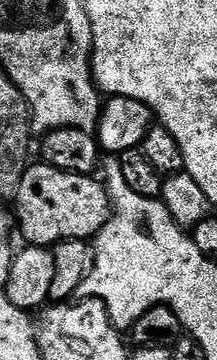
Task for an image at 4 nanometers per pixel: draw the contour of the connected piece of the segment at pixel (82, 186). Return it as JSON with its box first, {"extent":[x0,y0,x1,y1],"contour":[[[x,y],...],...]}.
{"extent":[16,162,112,248],"contour":[[[41,162],[31,163],[20,182],[20,190],[16,201],[16,207],[18,207],[16,228],[17,231],[18,228],[22,231],[22,236],[26,239],[25,243],[30,246],[50,248],[55,244],[59,244],[61,240],[89,241],[97,236],[99,230],[110,219],[112,209],[110,207],[110,196],[107,195],[105,187],[99,181],[97,184],[94,179],[93,175],[81,176],[64,170],[56,170],[52,166]]]}

